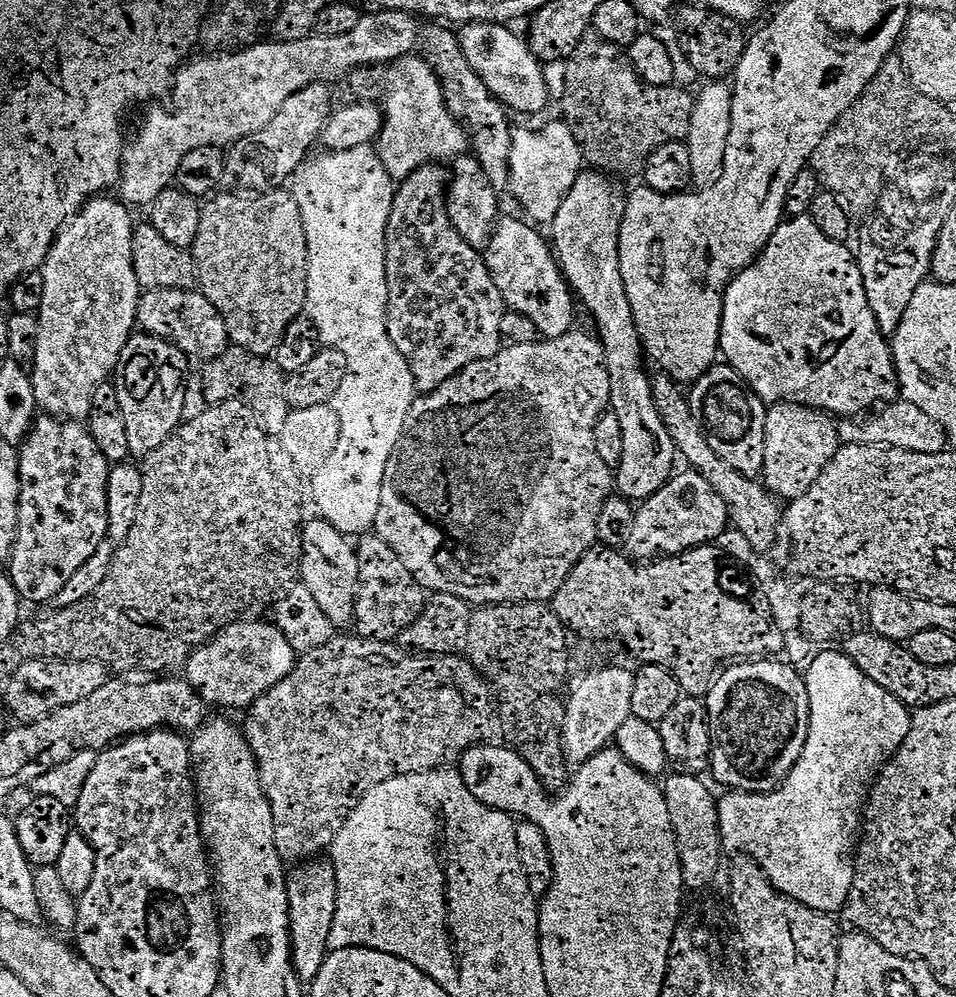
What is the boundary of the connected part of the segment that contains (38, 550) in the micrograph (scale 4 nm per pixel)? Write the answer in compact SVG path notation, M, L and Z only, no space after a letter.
M44 414L32 426L32 431L19 445L20 505L16 545L10 559L12 584L21 601L44 604L55 601L58 590L98 550L103 540L109 539L107 530L107 480L110 465L98 450L92 433L83 423L72 419Z

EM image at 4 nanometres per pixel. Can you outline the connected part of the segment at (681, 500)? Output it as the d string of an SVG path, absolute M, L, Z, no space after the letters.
M695 470L673 475L649 500L635 509L634 528L626 545L627 555L640 562L677 556L692 548L711 545L730 528L728 504L706 477Z

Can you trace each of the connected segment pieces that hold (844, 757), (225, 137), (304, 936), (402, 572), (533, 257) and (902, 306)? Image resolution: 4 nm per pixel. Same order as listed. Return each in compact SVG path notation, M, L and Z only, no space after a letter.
M820 650L806 671L810 698L810 734L802 758L790 770L786 782L773 792L725 791L717 806L723 847L749 856L782 894L802 902L815 912L836 914L850 894L856 873L858 837L862 832L864 810L880 771L896 755L910 734L912 712L878 683L871 681L843 651Z
M379 10L369 11L367 14L361 15L360 21L354 28L346 34L338 34L336 37L326 37L313 34L310 36L303 36L301 40L281 40L279 42L261 42L255 44L252 48L244 48L241 52L229 52L227 54L216 54L211 58L212 60L200 60L197 64L188 62L181 67L180 71L176 74L176 82L170 93L170 101L172 100L172 112L167 112L166 109L160 108L164 106L156 106L151 109L152 113L144 120L144 125L136 132L136 137L131 137L130 143L124 149L124 161L120 167L120 183L118 185L118 196L124 204L128 206L135 206L134 204L143 204L143 206L149 206L157 198L158 194L162 190L173 187L176 175L178 174L178 166L182 166L182 158L186 158L186 154L190 154L190 150L198 150L198 146L214 146L219 148L221 146L231 146L238 143L240 139L246 138L248 135L254 134L256 131L260 131L264 126L268 126L270 120L278 114L278 110L281 109L282 104L286 102L292 94L297 94L306 86L310 86L316 81L323 81L326 76L331 72L335 74L343 74L349 72L351 68L366 68L369 66L388 66L391 60L395 62L403 61L405 56L413 55L417 51L420 42L420 33L422 31L422 24L419 19L413 13L400 12L399 10L390 10L389 12L382 12Z
M313 858L295 865L288 873L288 907L291 914L292 963L301 981L314 980L330 949L329 936L337 909L337 872L331 859Z
M367 535L357 543L356 549L361 582L354 621L357 635L365 640L395 641L403 629L409 628L421 616L427 604L426 590L406 569L406 564L393 548L380 537Z
M524 218L501 219L488 243L486 259L492 277L504 295L505 305L511 311L526 314L526 318L538 326L541 337L553 340L562 338L577 327L578 300L553 245L546 239L545 233L543 236L539 231L543 232Z
M867 224L860 232L858 259L870 310L874 310L874 318L881 332L891 338L896 335L906 308L910 306L910 298L914 298L914 290L918 290L918 286L929 279L932 261L928 259L928 252L924 252L924 248L920 248L920 252L916 252L916 248L908 248L908 252L900 252L900 248L896 248L896 252L892 252L892 248L872 248L872 228Z

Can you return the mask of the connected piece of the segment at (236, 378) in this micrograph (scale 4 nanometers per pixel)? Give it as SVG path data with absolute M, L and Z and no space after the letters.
M229 346L224 354L207 361L203 368L204 396L209 405L224 404L227 400L242 400L262 417L262 423L269 433L282 432L290 409L284 393L286 373L278 367L275 359L252 354L250 350L239 346Z

